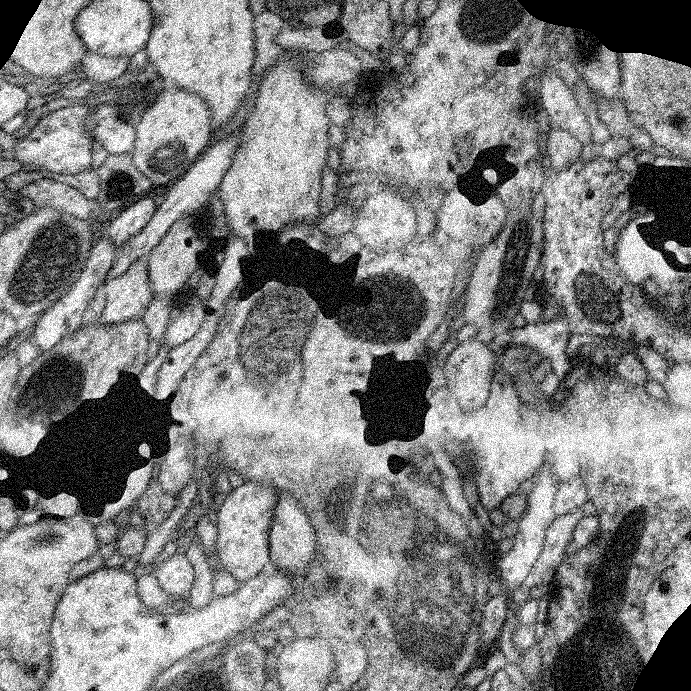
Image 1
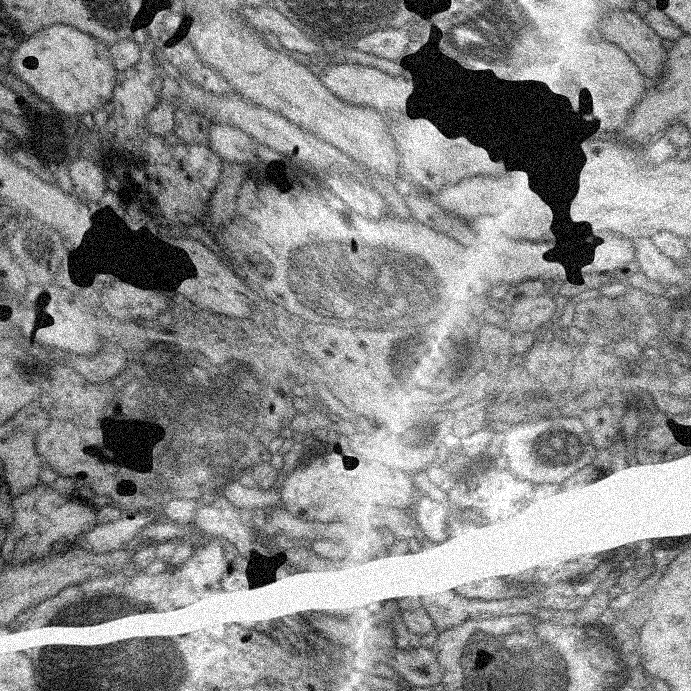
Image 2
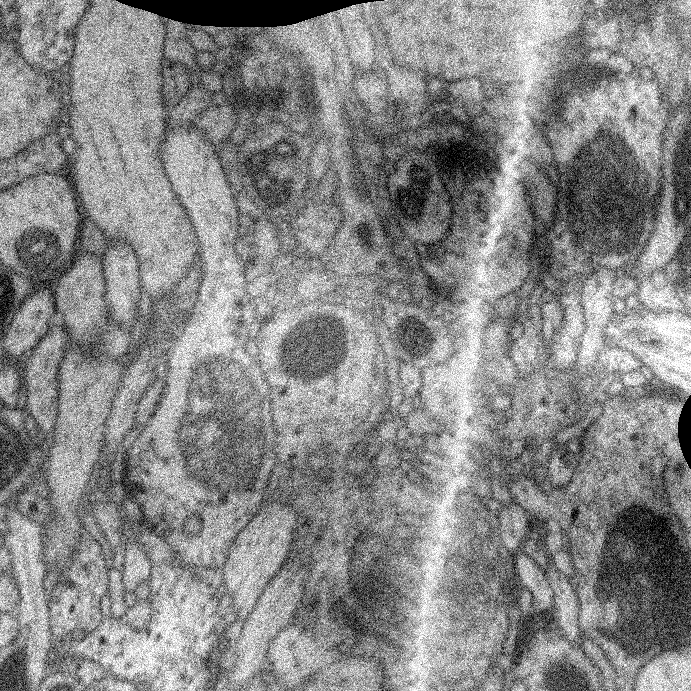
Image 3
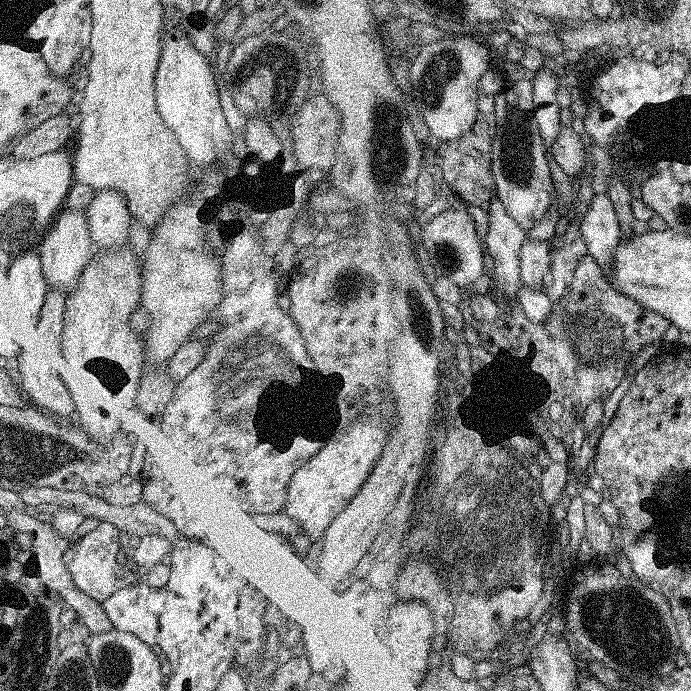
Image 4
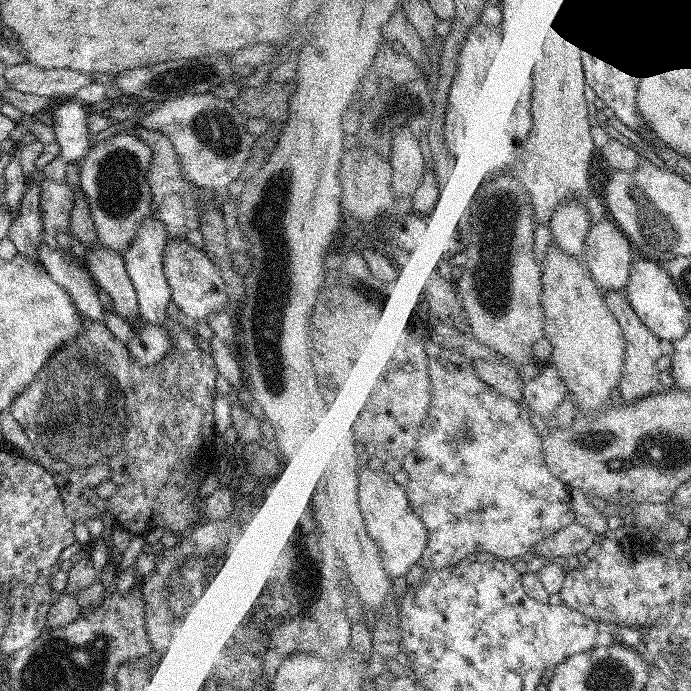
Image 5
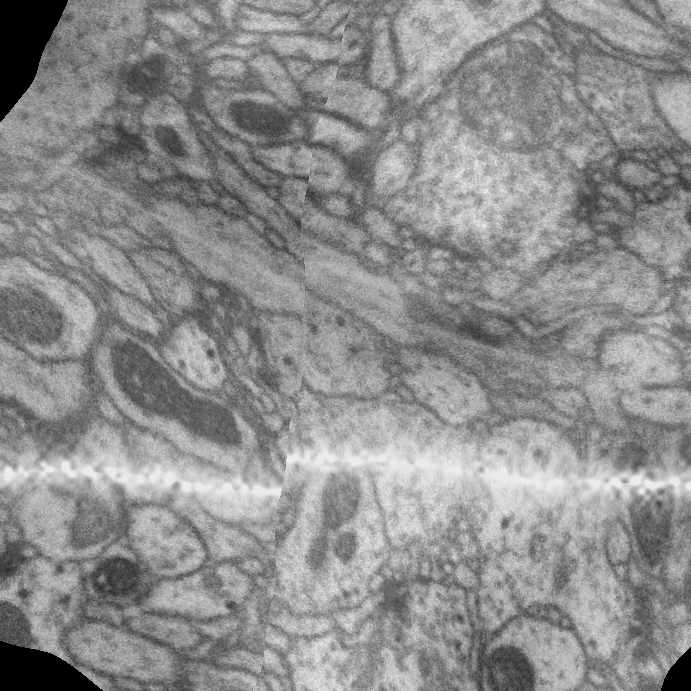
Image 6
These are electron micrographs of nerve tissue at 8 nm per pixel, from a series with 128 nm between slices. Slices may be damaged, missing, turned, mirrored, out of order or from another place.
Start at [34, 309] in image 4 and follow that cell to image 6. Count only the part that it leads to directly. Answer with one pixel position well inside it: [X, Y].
[167, 541]

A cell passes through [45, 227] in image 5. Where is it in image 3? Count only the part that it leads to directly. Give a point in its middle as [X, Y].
[545, 195]

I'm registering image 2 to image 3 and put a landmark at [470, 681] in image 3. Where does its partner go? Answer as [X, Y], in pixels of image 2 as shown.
[55, 435]

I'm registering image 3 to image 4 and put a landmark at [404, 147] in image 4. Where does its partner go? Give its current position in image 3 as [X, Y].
[387, 245]

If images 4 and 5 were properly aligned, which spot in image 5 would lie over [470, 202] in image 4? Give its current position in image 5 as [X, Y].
[182, 250]

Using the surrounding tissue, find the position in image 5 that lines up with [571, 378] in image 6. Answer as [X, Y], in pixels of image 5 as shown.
[342, 625]

